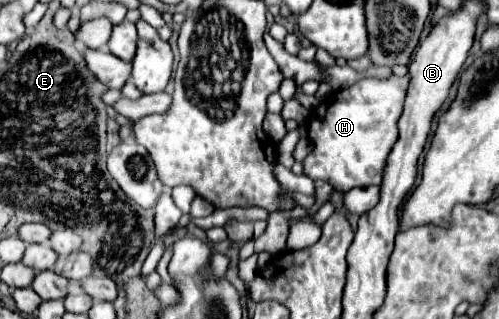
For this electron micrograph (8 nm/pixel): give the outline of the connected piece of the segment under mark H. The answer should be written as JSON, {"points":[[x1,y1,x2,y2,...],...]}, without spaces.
{"points":[[391,75,387,79,377,79,377,77,365,77,357,81,355,85,347,89,339,89,333,93,333,97,327,99,325,111,323,103,317,105,311,115,309,115,309,127,307,127,307,137,311,133,311,143,313,151,305,157,303,169,305,175,311,179,323,179,335,187,335,191,349,191,353,187,369,187,369,185,379,185,381,183,381,169,385,165,385,159,397,141,397,119,403,111,403,99,405,99,405,89,407,89,409,77]]}

